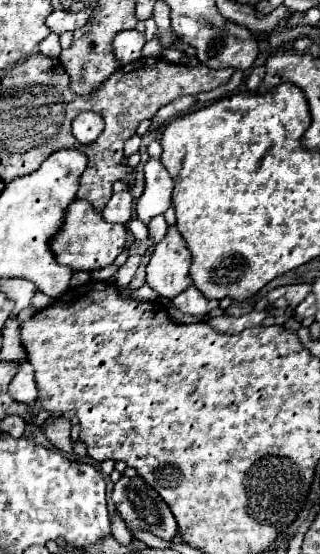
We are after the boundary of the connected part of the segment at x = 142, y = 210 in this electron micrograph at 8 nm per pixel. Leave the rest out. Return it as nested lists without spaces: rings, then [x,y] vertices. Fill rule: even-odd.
[[[153,158],[147,160],[145,188],[135,204],[137,218],[147,224],[153,216],[163,214],[171,206],[171,192],[173,192],[173,178],[165,170],[165,166]]]

